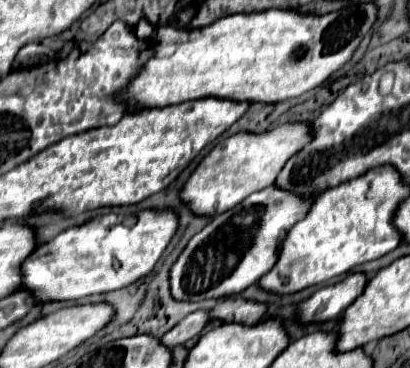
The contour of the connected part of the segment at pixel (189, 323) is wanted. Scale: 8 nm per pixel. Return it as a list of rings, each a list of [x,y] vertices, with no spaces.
[[[198,309],[190,315],[186,315],[176,327],[172,327],[172,331],[168,331],[160,341],[168,347],[176,347],[176,345],[182,345],[186,341],[190,341],[192,337],[196,337],[204,327],[206,323],[210,321],[210,311],[208,309]]]

